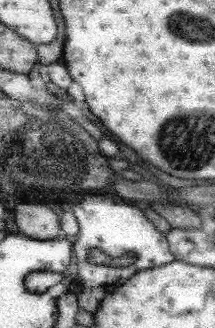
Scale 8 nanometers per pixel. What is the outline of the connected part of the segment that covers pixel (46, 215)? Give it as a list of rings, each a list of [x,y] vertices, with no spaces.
[[[21,204],[17,208],[17,220],[23,234],[37,240],[57,239],[64,230],[61,214],[45,205]]]

